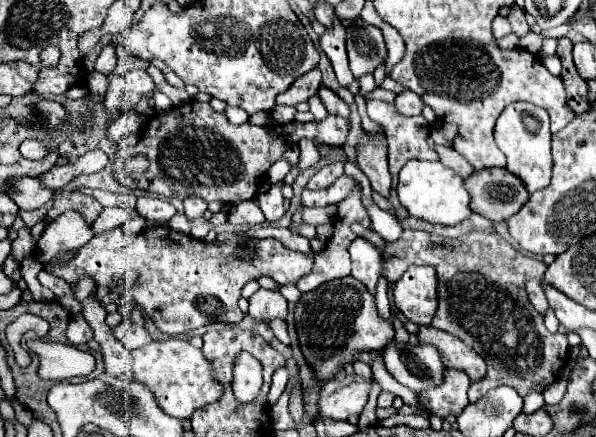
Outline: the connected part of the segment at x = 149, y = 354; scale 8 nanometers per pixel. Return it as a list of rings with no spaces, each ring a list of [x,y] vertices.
[[[164,340],[152,342],[144,348],[132,352],[134,358],[134,378],[144,384],[152,394],[156,404],[178,420],[192,418],[194,410],[214,402],[222,394],[222,386],[212,380],[212,364],[204,360],[202,352],[184,340]]]

